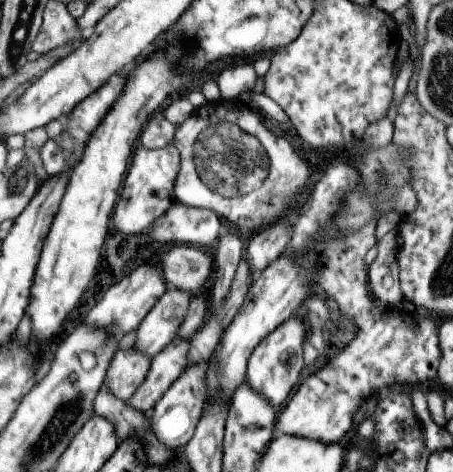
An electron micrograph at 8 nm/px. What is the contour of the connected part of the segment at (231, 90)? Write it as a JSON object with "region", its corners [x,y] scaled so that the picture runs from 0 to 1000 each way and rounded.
{"region":[[[556,136],[514,138],[479,159],[479,184],[488,210],[517,214],[532,197],[550,197],[567,172]]]}

